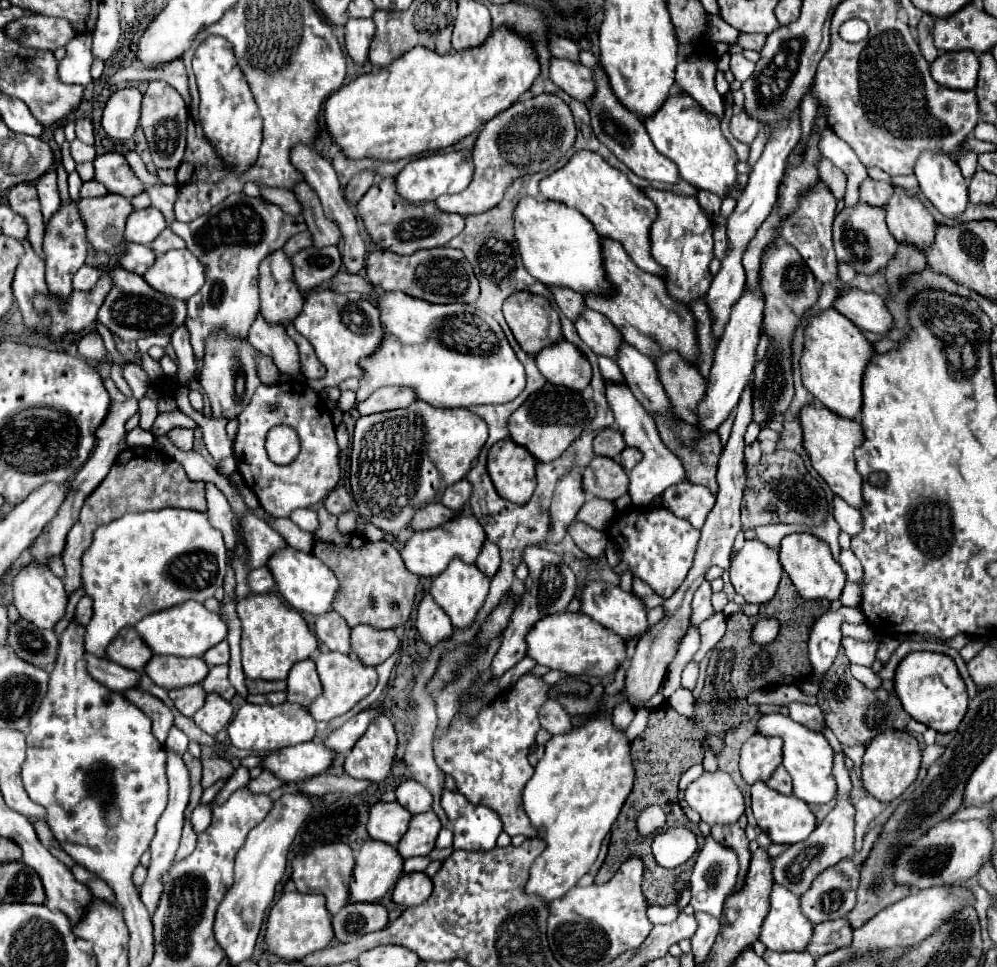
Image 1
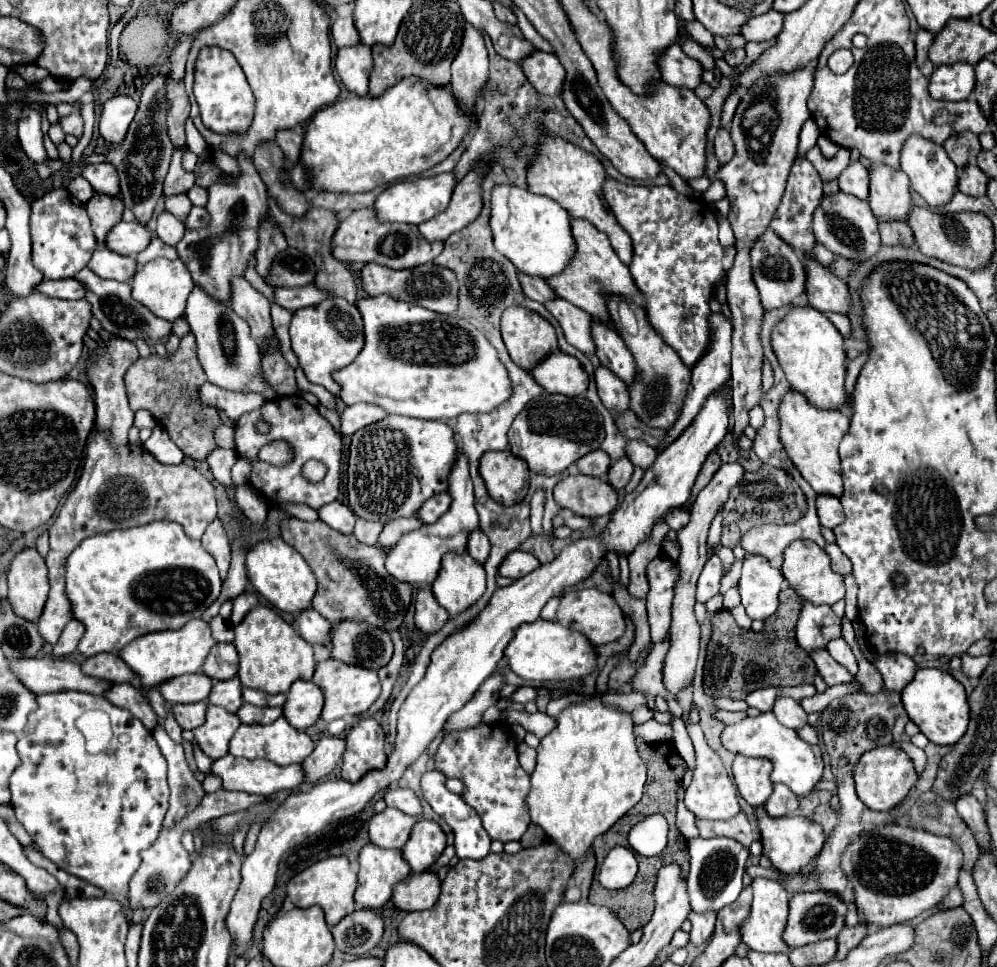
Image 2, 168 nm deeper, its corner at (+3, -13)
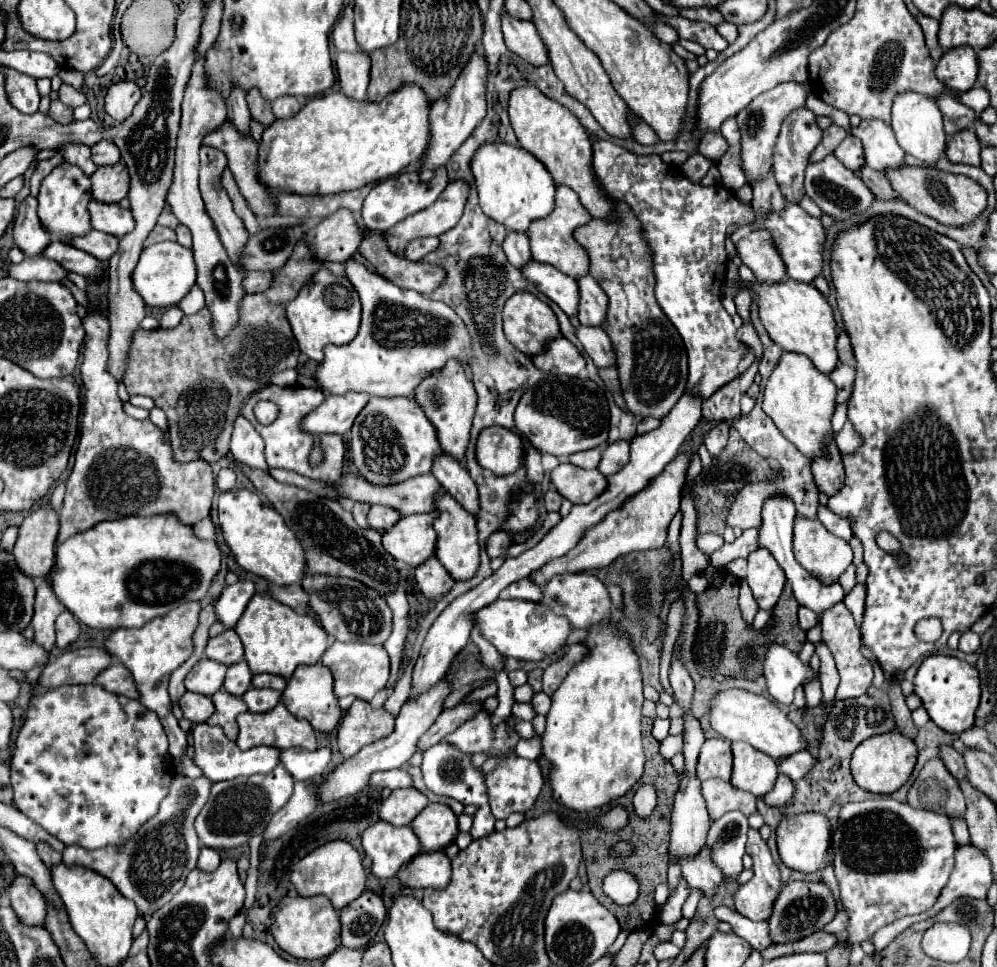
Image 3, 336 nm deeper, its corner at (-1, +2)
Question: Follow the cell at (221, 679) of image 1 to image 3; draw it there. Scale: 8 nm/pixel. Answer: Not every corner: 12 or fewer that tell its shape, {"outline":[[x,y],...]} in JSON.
{"outline":[[246,660],[228,666],[226,692],[242,696],[252,686]]}

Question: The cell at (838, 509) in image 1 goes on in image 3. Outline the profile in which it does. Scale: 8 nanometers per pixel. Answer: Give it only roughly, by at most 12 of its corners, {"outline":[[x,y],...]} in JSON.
{"outline":[[834,438],[824,440],[828,458],[812,460],[816,486],[834,496],[844,464]]}

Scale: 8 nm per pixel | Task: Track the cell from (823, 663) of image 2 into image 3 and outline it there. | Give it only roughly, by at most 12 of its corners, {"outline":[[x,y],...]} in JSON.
{"outline":[[798,608],[798,620],[802,630],[808,630],[816,624],[816,612]]}

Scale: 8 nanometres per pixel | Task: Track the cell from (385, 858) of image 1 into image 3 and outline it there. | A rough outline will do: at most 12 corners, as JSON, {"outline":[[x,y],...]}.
{"outline":[[378,820],[362,834],[376,878],[422,852],[410,826]]}

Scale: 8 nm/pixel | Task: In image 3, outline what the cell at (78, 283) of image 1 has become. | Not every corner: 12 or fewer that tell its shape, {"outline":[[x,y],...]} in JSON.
{"outline":[[42,256],[6,264],[6,276],[22,282],[60,282],[66,270]]}

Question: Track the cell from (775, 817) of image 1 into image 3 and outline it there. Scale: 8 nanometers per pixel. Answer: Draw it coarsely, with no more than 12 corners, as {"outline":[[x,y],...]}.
{"outline":[[822,814],[782,818],[778,852],[790,870],[830,864],[830,822]]}

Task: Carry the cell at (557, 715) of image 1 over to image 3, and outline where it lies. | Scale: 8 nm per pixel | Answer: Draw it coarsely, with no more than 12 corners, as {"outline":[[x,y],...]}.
{"outline":[[514,704],[512,714],[518,720],[536,716],[530,704]]}

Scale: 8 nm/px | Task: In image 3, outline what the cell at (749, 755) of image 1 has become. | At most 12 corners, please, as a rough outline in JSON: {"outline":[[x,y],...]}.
{"outline":[[732,742],[734,788],[764,796],[778,770],[768,754]]}

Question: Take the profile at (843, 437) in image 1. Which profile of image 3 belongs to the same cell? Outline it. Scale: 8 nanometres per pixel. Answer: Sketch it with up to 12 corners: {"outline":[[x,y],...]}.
{"outline":[[782,352],[762,410],[810,460],[832,434],[836,386]]}

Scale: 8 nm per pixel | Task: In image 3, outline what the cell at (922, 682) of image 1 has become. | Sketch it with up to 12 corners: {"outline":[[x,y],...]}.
{"outline":[[928,656],[914,692],[932,722],[960,734],[980,702],[974,666]]}

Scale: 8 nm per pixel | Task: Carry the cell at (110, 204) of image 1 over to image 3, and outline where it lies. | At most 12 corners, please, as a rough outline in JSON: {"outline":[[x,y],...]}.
{"outline":[[126,164],[100,166],[92,176],[92,196],[120,202],[130,188]]}

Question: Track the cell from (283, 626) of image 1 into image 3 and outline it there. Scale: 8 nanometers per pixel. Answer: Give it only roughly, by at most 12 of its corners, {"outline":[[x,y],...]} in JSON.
{"outline":[[254,594],[234,630],[252,674],[316,664],[316,618]]}

